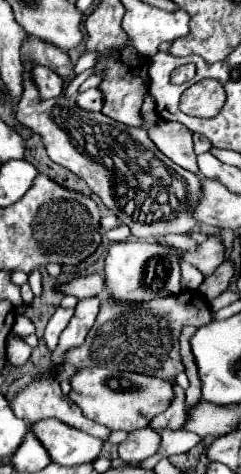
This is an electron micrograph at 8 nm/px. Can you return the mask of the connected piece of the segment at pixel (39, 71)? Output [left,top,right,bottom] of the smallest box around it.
[31,66,63,100]

